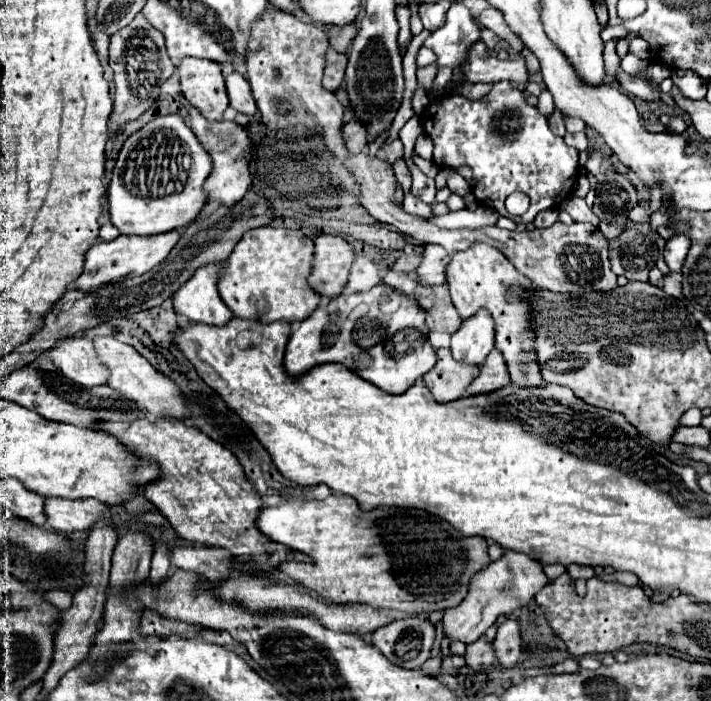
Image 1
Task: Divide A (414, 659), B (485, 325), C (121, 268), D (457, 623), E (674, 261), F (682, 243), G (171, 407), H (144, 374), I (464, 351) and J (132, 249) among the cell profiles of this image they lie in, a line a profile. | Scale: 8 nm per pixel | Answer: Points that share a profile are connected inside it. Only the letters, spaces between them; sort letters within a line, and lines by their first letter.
A
B I
C J
D
E F
G H

